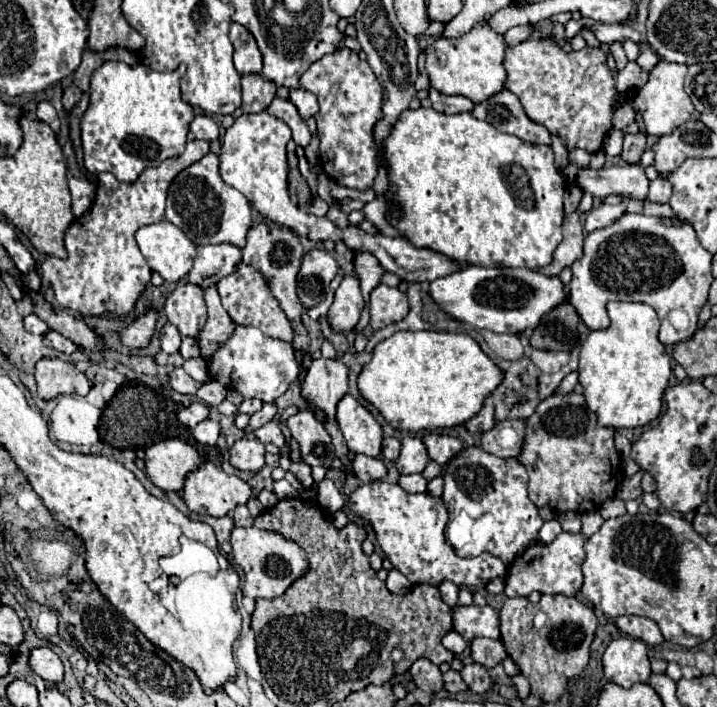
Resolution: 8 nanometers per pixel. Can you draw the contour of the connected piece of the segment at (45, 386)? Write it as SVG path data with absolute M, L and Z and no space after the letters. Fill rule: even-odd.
M41 359L35 367L35 379L41 399L55 399L67 393L86 396L91 389L87 377L63 359Z

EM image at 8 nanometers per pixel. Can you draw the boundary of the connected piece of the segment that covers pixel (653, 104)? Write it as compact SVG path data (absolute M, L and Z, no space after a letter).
M659 61L659 65L649 73L649 81L641 87L639 93L635 93L631 103L633 103L635 111L641 111L647 135L655 135L655 137L669 135L679 125L683 125L685 121L697 121L699 119L699 111L693 107L689 95L683 89L685 73L687 73L687 65Z

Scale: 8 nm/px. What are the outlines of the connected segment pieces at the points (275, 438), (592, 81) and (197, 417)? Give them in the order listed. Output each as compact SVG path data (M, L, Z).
M269 421L265 423L261 429L255 429L255 431L245 431L245 437L247 439L253 439L257 437L261 443L275 443L277 447L283 447L285 445L285 437L279 429L279 421Z
M527 39L505 49L503 67L507 71L505 89L521 99L531 121L557 133L567 149L581 147L589 153L597 153L603 147L615 107L615 77L609 73L601 49L585 47L565 53L551 39Z
M193 403L189 407L185 407L183 411L179 411L179 421L187 427L195 427L197 423L205 421L209 415L209 409L205 403Z

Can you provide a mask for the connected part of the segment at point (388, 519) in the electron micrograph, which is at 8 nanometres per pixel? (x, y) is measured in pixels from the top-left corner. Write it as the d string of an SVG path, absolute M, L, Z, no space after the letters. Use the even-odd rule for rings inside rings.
M373 481L357 487L347 501L349 509L367 519L375 531L377 543L383 549L385 557L393 563L397 571L401 571L413 585L441 585L443 581L453 581L455 585L481 589L493 577L503 577L507 565L491 555L481 553L473 559L461 559L455 555L453 547L447 543L443 535L445 505L443 499L433 497L431 493L407 493L399 485L391 485L385 481Z

